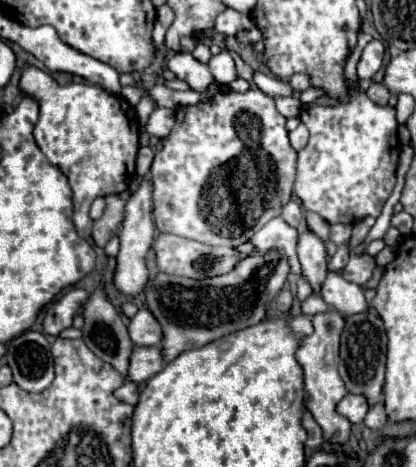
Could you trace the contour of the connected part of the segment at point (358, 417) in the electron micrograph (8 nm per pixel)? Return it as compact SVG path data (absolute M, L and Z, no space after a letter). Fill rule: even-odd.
M346 394L340 402L338 402L338 406L336 406L336 410L342 414L342 416L346 416L352 424L358 424L358 422L362 422L364 420L364 416L366 416L366 412L368 412L368 400L366 400L366 396L362 396L362 394Z

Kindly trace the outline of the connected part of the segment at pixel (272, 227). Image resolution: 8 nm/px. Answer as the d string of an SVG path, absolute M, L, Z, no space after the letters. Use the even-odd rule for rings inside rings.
M272 218L268 224L264 224L264 228L260 228L252 238L252 246L258 252L268 252L268 250L284 250L290 262L290 268L294 274L300 274L300 262L296 256L296 240L298 240L298 232L284 224L284 220Z

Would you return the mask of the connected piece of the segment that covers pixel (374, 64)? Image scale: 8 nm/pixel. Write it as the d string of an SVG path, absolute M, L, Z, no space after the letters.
M370 40L364 48L360 62L358 62L358 76L360 80L370 80L382 66L384 60L384 46L380 40Z

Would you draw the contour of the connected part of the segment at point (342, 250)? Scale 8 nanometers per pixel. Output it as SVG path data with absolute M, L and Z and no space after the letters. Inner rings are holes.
M340 246L338 252L330 258L328 268L330 268L330 272L342 272L346 262L348 262L348 246Z

